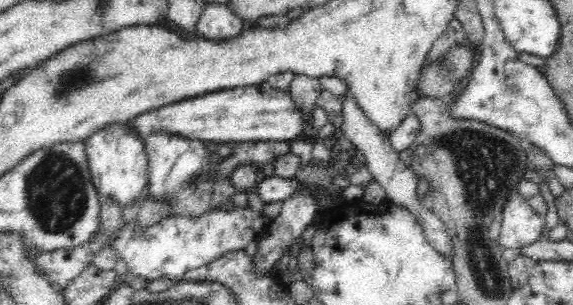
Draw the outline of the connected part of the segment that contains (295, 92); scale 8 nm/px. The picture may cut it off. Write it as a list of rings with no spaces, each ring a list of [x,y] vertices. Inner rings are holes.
[[[299,74],[293,78],[287,91],[291,96],[293,103],[295,103],[295,107],[301,110],[303,117],[307,120],[305,129],[309,134],[309,138],[312,139],[316,129],[313,126],[311,112],[316,106],[315,101],[317,100],[319,93],[322,91],[320,80]]]

